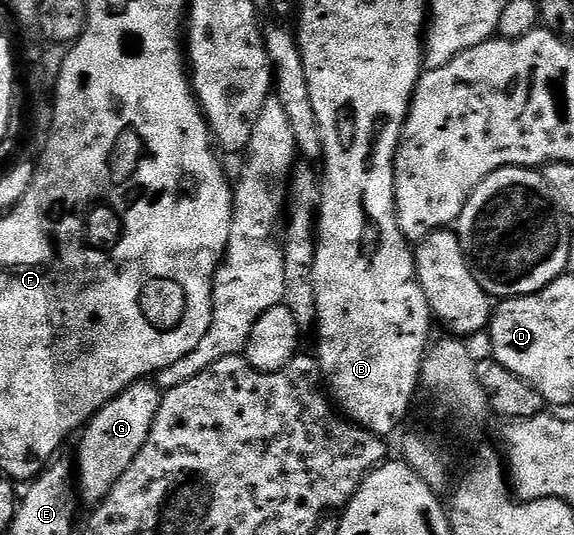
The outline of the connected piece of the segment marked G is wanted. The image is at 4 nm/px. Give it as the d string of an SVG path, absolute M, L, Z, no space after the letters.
M138 382L132 384L127 390L123 390L107 406L103 406L95 413L92 420L85 425L81 436L81 449L75 459L75 476L79 481L79 492L92 502L104 500L123 478L127 466L135 462L139 450L147 442L151 434L151 426L155 422L155 414L159 414L161 397L163 393L156 383Z

